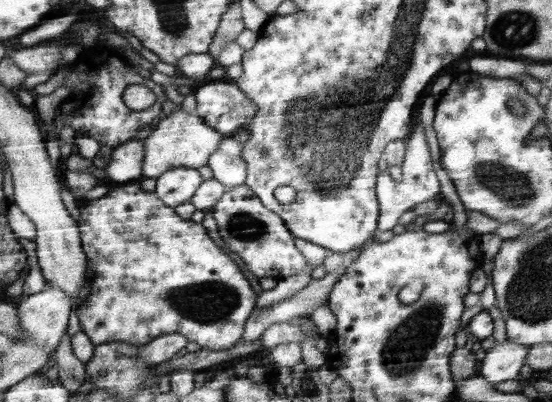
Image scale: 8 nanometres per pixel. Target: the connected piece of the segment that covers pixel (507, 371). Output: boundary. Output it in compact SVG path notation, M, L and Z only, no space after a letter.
M517 342L498 343L492 347L482 361L478 362L477 373L485 378L488 384L496 384L520 378L520 368L525 365L525 356L530 346L524 346Z

